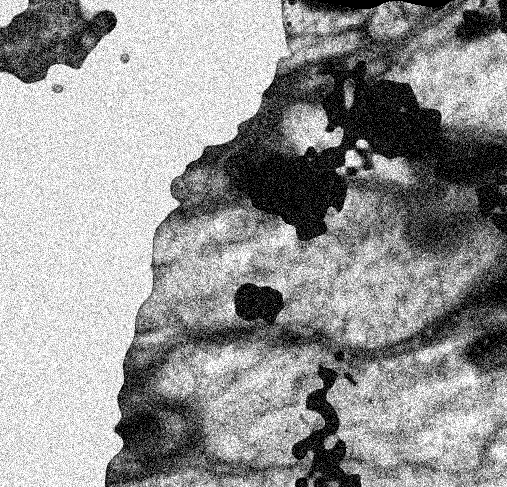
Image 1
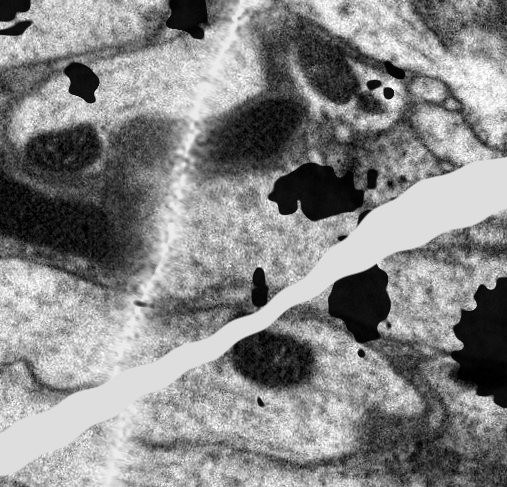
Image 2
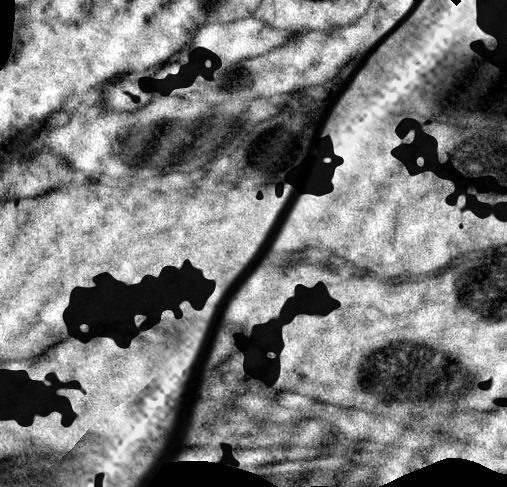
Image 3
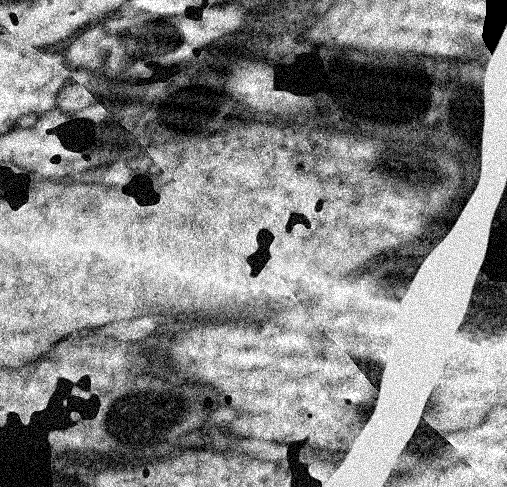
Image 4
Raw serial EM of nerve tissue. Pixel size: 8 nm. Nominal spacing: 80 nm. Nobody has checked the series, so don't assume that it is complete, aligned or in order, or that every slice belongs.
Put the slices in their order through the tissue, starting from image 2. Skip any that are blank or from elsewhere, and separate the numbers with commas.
2, 1, 4, 3

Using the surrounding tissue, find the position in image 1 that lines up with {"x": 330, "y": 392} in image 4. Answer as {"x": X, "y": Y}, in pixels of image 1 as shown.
{"x": 344, "y": 418}

